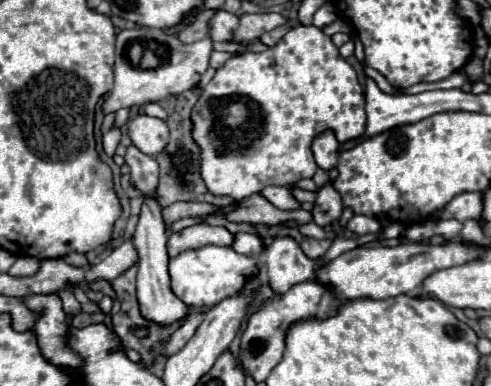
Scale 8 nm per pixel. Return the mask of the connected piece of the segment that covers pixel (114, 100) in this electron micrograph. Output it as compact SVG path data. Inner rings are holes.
M127 28L117 36L115 44L115 86L103 102L103 112L161 102L169 94L181 94L195 86L209 68L213 44L209 38L195 44L181 44L177 36L169 36L157 28Z

